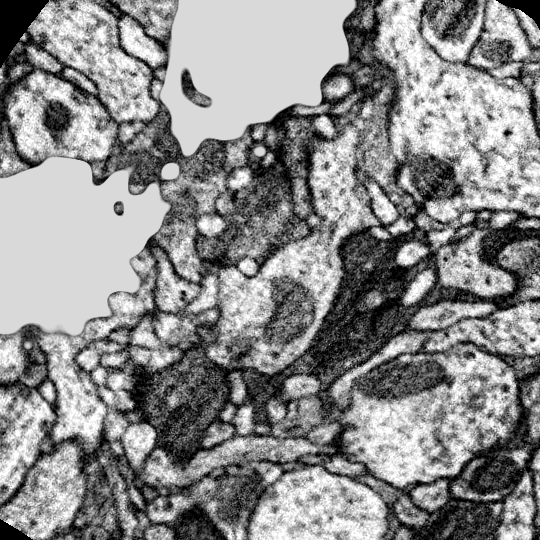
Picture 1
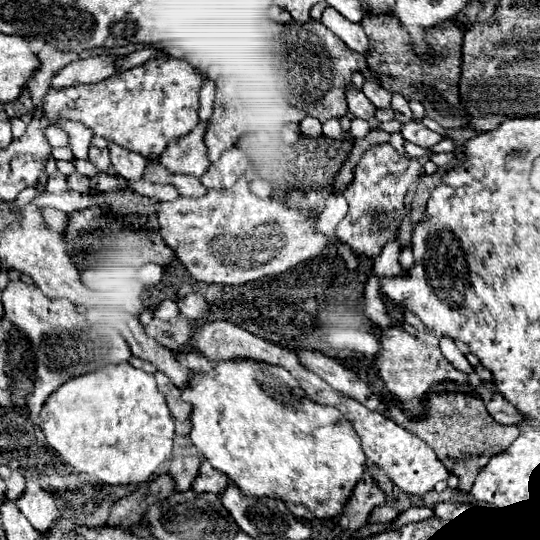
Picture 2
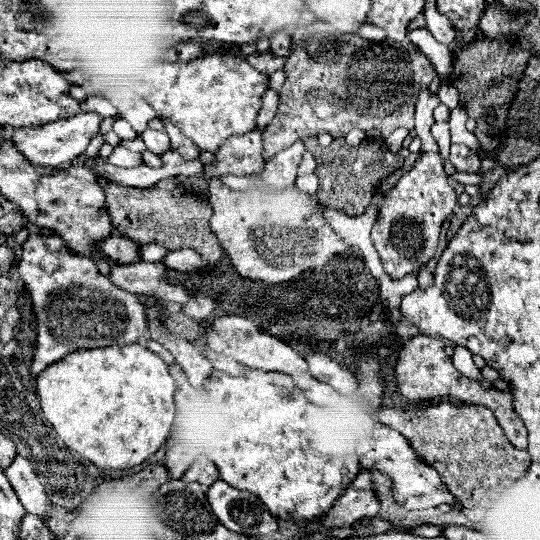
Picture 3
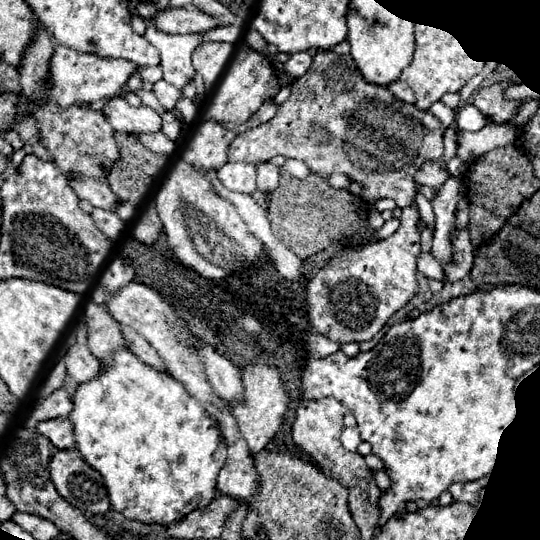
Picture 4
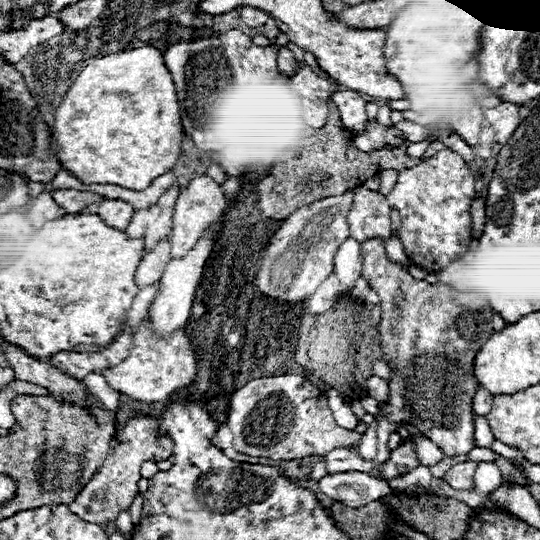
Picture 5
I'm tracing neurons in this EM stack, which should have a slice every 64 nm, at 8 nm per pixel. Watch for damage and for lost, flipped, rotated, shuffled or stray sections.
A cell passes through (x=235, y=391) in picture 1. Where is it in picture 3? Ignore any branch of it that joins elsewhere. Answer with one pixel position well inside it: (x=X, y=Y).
(x=178, y=260)

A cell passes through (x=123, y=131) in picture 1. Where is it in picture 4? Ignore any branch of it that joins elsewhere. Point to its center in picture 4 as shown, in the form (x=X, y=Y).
(x=402, y=91)

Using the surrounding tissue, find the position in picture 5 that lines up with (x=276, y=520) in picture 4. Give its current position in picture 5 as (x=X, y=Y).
(x=50, y=417)

